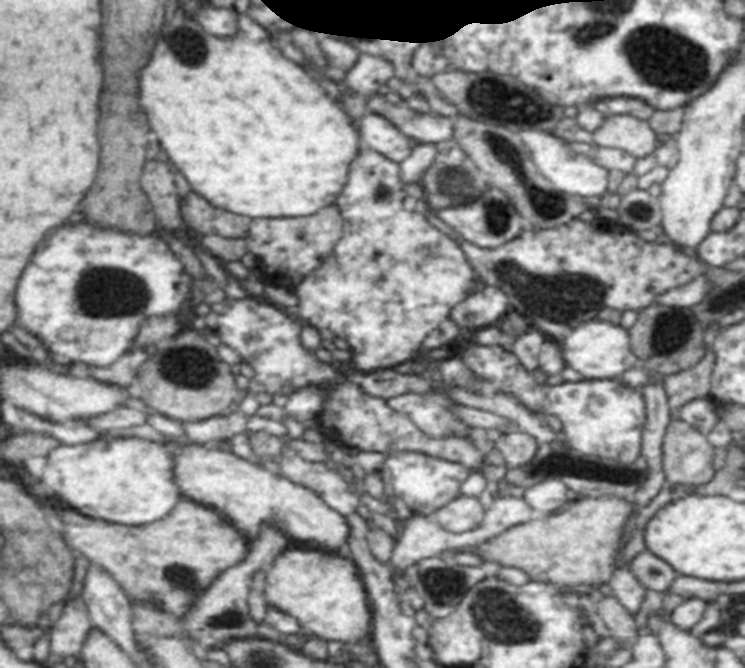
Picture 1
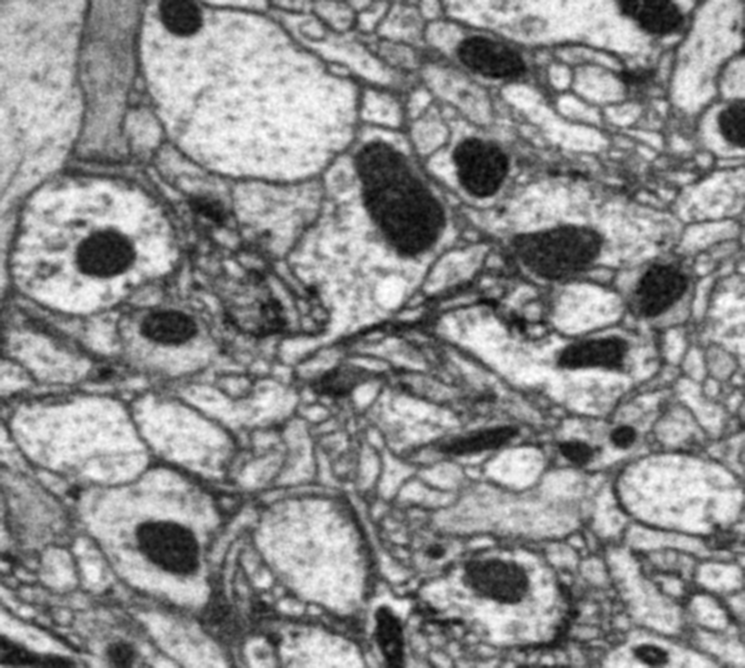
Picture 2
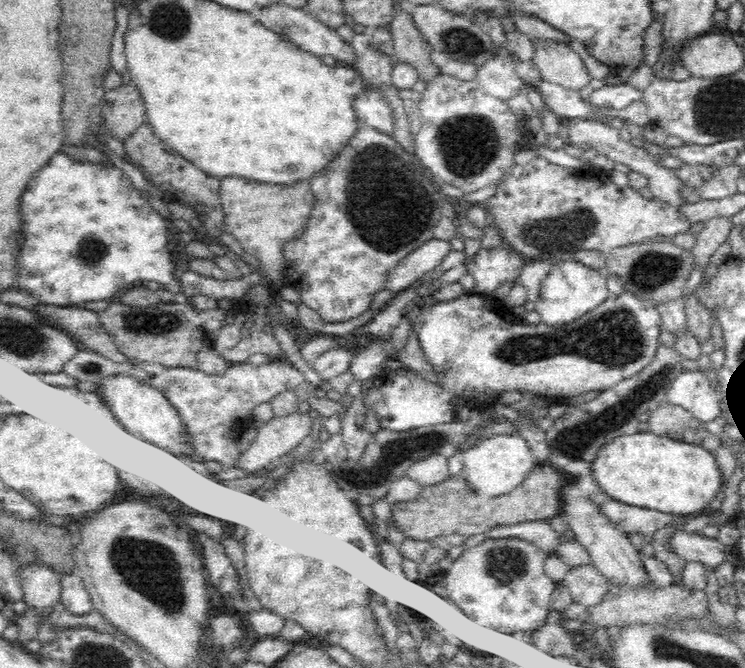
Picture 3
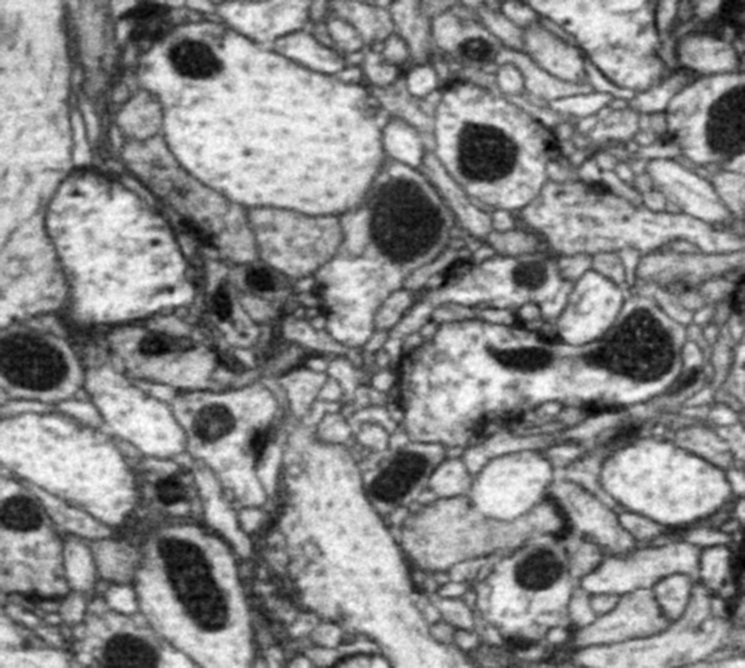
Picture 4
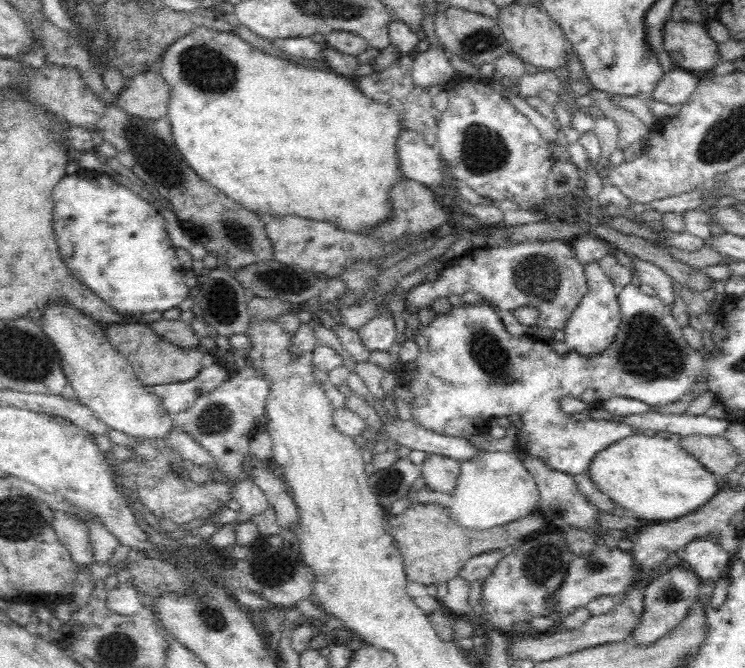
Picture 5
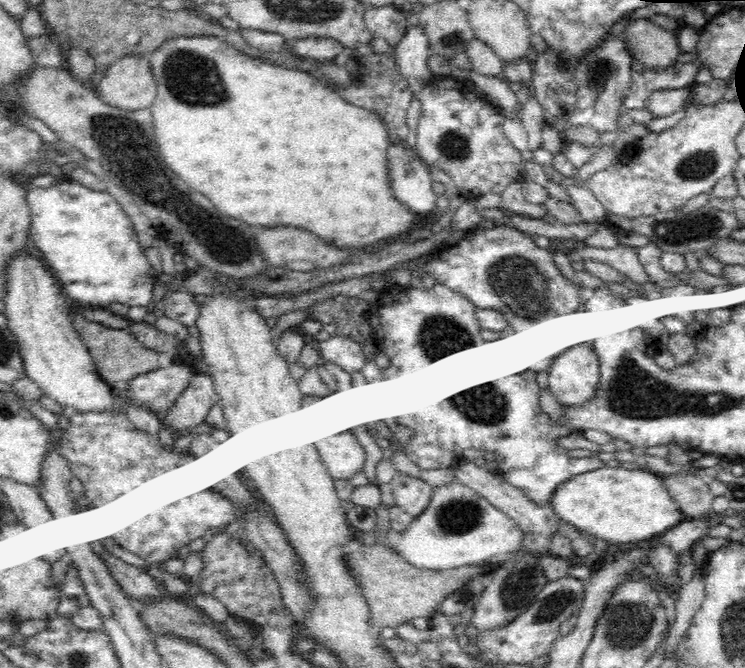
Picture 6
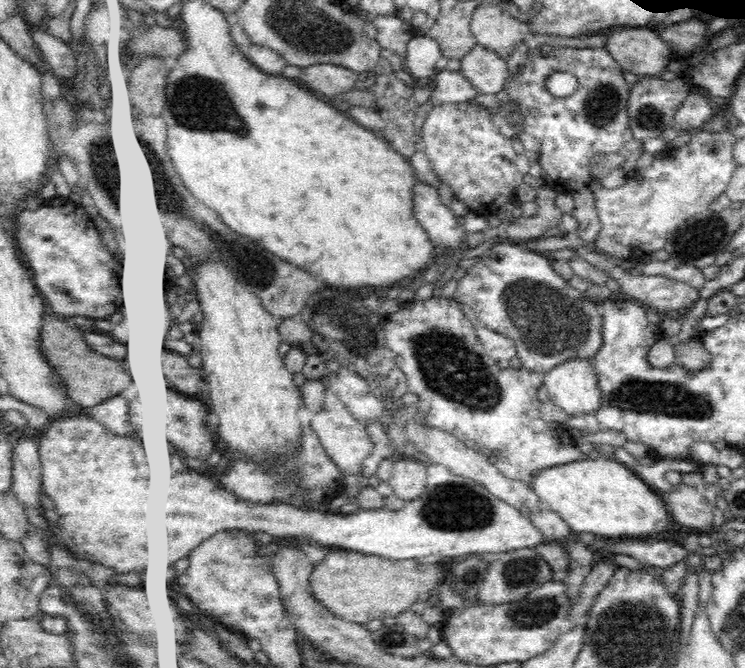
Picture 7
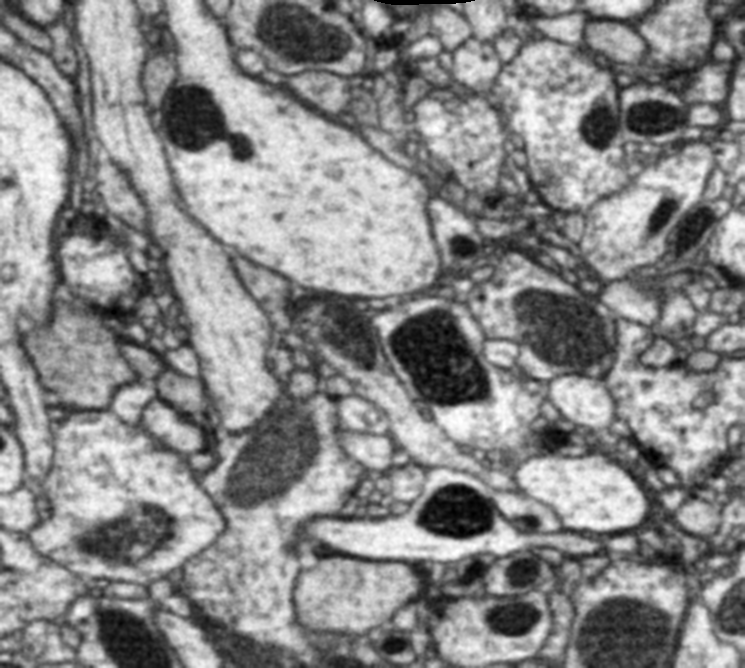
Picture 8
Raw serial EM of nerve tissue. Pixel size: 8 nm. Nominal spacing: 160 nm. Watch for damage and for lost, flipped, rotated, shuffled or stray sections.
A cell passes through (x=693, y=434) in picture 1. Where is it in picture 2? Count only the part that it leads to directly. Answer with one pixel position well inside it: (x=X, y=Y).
(x=677, y=430)

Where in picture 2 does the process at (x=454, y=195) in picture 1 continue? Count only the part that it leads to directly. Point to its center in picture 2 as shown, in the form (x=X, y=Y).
(x=428, y=135)

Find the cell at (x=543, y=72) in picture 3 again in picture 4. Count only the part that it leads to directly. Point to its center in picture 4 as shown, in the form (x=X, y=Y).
(x=549, y=52)

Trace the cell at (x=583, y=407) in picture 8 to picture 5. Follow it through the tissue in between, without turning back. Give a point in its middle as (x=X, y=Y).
(x=591, y=329)

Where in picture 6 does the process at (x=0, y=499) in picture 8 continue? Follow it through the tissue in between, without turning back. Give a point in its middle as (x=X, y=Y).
(x=29, y=508)

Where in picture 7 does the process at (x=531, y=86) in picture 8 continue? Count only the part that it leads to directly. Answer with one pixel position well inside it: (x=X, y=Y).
(x=595, y=121)

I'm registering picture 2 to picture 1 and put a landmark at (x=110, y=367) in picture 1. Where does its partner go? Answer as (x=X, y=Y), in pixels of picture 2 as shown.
(x=92, y=324)

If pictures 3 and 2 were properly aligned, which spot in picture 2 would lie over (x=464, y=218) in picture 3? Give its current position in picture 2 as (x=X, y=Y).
(x=480, y=232)

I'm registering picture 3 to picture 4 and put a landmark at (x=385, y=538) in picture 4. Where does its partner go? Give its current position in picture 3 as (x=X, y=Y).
(x=361, y=521)

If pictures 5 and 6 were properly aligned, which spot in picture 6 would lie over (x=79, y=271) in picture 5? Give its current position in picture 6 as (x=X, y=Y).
(x=52, y=272)

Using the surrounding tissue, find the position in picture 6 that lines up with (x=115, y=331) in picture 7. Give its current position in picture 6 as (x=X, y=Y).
(x=136, y=311)

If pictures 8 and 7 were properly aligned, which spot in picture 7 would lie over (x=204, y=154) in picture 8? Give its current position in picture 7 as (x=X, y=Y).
(x=215, y=147)

